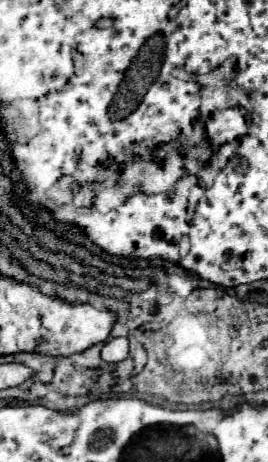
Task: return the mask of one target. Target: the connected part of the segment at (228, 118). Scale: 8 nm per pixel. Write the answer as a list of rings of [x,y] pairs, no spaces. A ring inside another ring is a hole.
[[[225,109],[220,113],[214,113],[208,123],[208,137],[218,147],[226,141],[233,141],[244,134],[240,127],[248,127],[248,117],[242,109]]]

